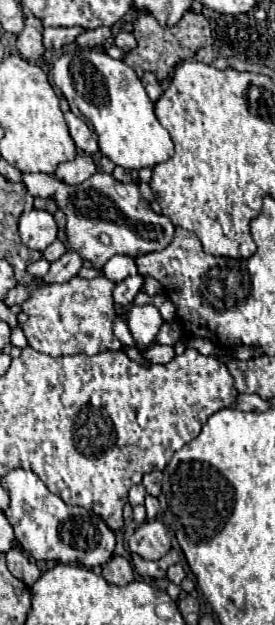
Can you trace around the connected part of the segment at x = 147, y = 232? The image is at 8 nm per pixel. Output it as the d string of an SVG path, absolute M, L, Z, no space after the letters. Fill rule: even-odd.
M95 172L79 186L59 182L51 174L23 174L23 184L33 198L55 198L57 208L67 216L67 242L83 260L101 270L115 254L131 258L159 252L167 248L173 238L175 226L163 214L155 214L147 200L143 200L135 182L117 182L111 174Z

